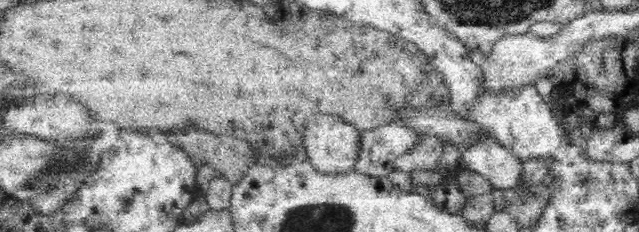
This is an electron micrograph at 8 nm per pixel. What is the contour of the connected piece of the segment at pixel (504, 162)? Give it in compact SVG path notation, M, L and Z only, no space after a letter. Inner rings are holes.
M481 136L481 142L469 148L462 147L460 164L465 168L479 172L489 180L493 189L514 191L520 198L526 199L541 190L534 186L523 173L523 160L503 147L497 139Z

